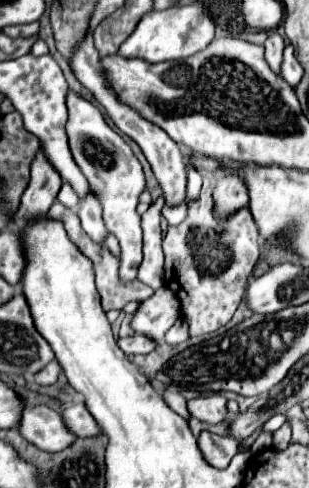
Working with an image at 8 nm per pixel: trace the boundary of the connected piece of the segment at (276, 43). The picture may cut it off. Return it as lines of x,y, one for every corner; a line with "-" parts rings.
273,32
273,34
267,38
267,42
265,42
265,60
269,62
269,66
271,66
271,70
273,70
275,74
281,74
283,48
285,48
283,38
281,38
277,32

